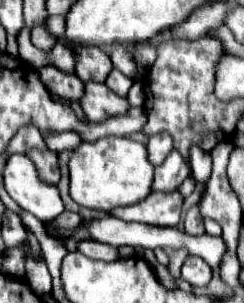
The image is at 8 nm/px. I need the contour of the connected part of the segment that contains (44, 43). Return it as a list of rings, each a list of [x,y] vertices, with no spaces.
[[[36,27],[36,29],[32,29],[32,43],[38,47],[38,49],[42,49],[42,51],[50,51],[54,45],[56,45],[56,37],[54,35],[50,35],[50,33],[46,33],[42,27]]]

